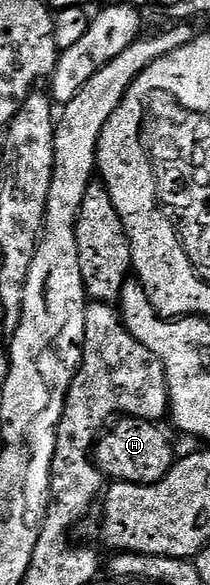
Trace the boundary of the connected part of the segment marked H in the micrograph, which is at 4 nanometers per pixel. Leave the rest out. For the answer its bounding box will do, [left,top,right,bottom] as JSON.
[92,416,176,485]

